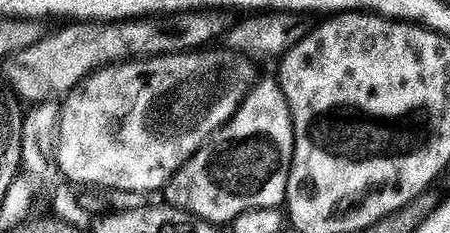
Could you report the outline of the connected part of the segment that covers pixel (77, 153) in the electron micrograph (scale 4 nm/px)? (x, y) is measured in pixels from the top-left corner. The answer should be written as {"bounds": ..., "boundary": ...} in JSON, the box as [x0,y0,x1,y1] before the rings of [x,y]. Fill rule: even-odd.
{"bounds":[56,46,259,193],"boundary":[[[209,46],[204,50],[192,52],[176,52],[174,56],[151,56],[137,58],[132,62],[114,64],[108,68],[98,68],[92,76],[88,76],[78,88],[74,88],[68,96],[64,97],[61,107],[61,133],[59,134],[56,167],[66,181],[78,184],[94,184],[97,188],[114,188],[117,192],[157,192],[160,193],[168,184],[171,177],[180,172],[181,167],[194,156],[200,148],[204,148],[222,128],[228,124],[229,119],[240,109],[241,104],[249,97],[250,92],[257,87],[259,75],[257,68],[248,55],[230,50],[228,47]]]}

